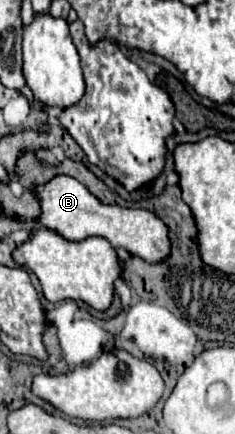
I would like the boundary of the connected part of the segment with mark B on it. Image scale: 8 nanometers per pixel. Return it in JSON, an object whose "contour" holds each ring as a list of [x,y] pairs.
{"contour":[[[56,176],[48,184],[38,188],[38,198],[42,204],[40,224],[58,232],[66,240],[84,240],[90,236],[102,236],[112,246],[120,246],[132,256],[140,256],[146,262],[164,262],[170,256],[168,226],[152,212],[138,208],[106,206],[96,196],[92,196],[86,186],[70,176]]]}

